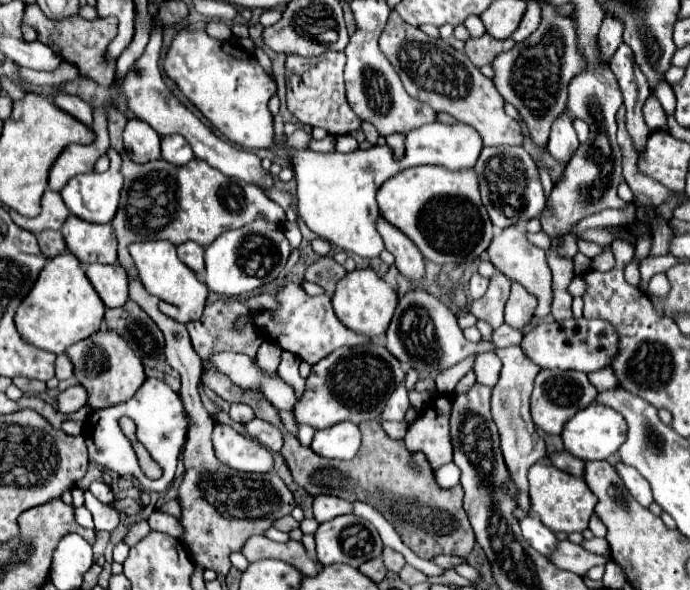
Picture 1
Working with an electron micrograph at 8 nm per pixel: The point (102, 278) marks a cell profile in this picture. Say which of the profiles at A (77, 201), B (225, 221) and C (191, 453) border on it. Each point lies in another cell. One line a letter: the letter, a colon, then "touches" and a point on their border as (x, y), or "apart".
A: apart
B: touches (123, 268)
C: touches (128, 287)

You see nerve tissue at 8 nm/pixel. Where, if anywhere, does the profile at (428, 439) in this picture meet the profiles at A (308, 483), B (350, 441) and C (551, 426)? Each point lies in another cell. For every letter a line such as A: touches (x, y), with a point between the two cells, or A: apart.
A: touches (417, 453)
B: apart
C: apart

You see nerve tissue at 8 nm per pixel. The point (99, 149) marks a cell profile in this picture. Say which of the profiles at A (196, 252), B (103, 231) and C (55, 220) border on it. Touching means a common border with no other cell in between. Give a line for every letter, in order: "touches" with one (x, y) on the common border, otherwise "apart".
A: apart
B: apart
C: touches (53, 190)

